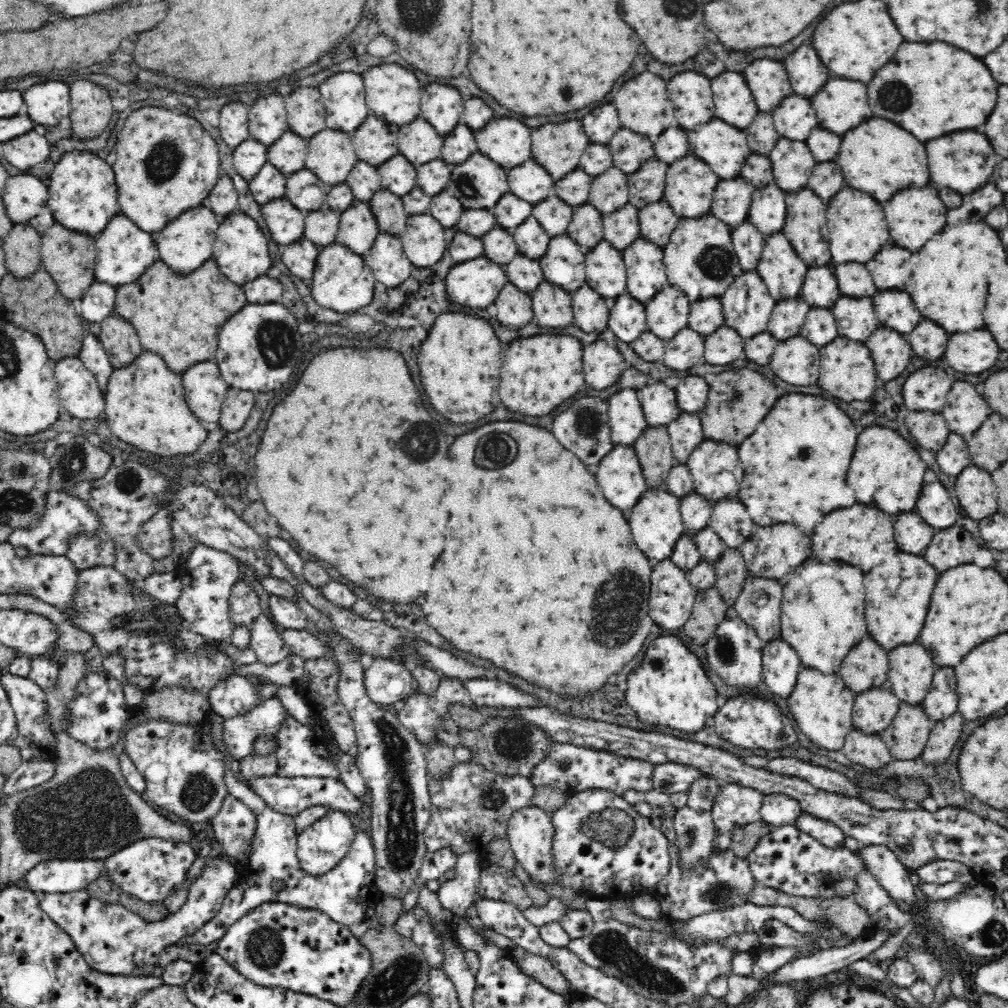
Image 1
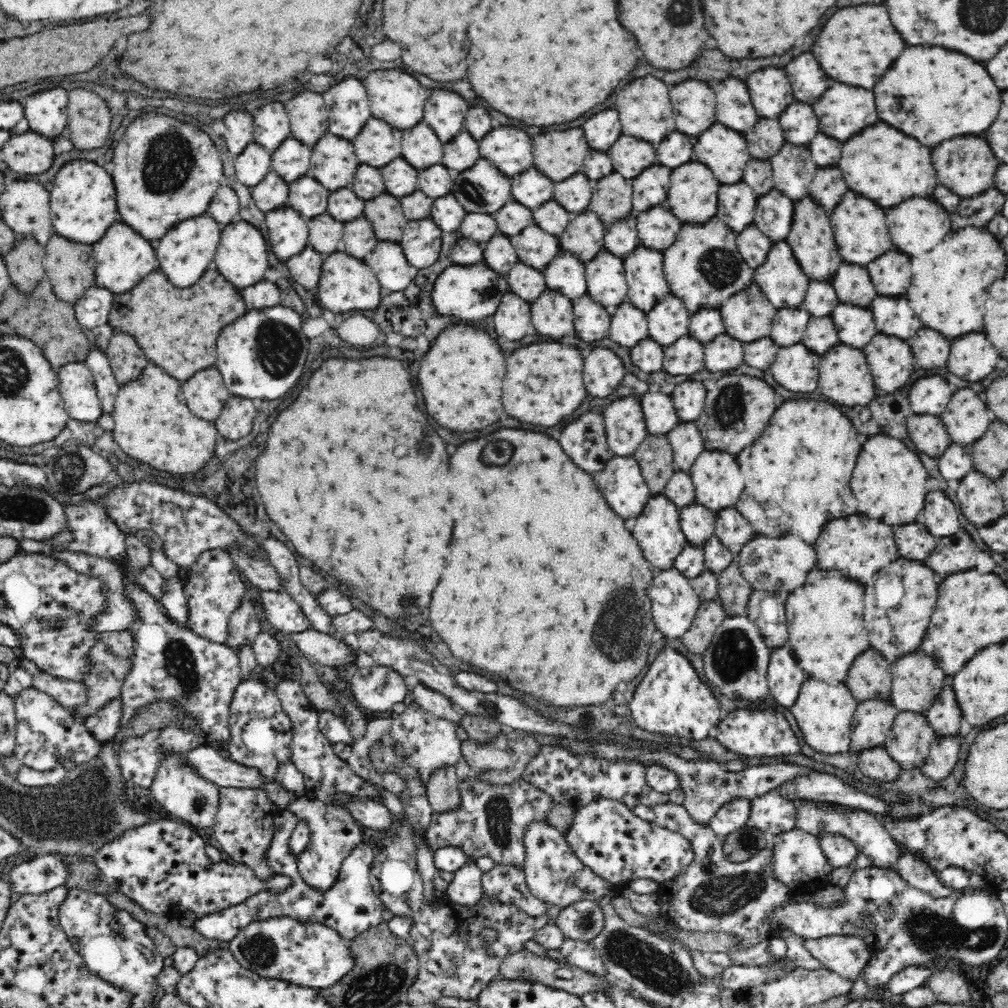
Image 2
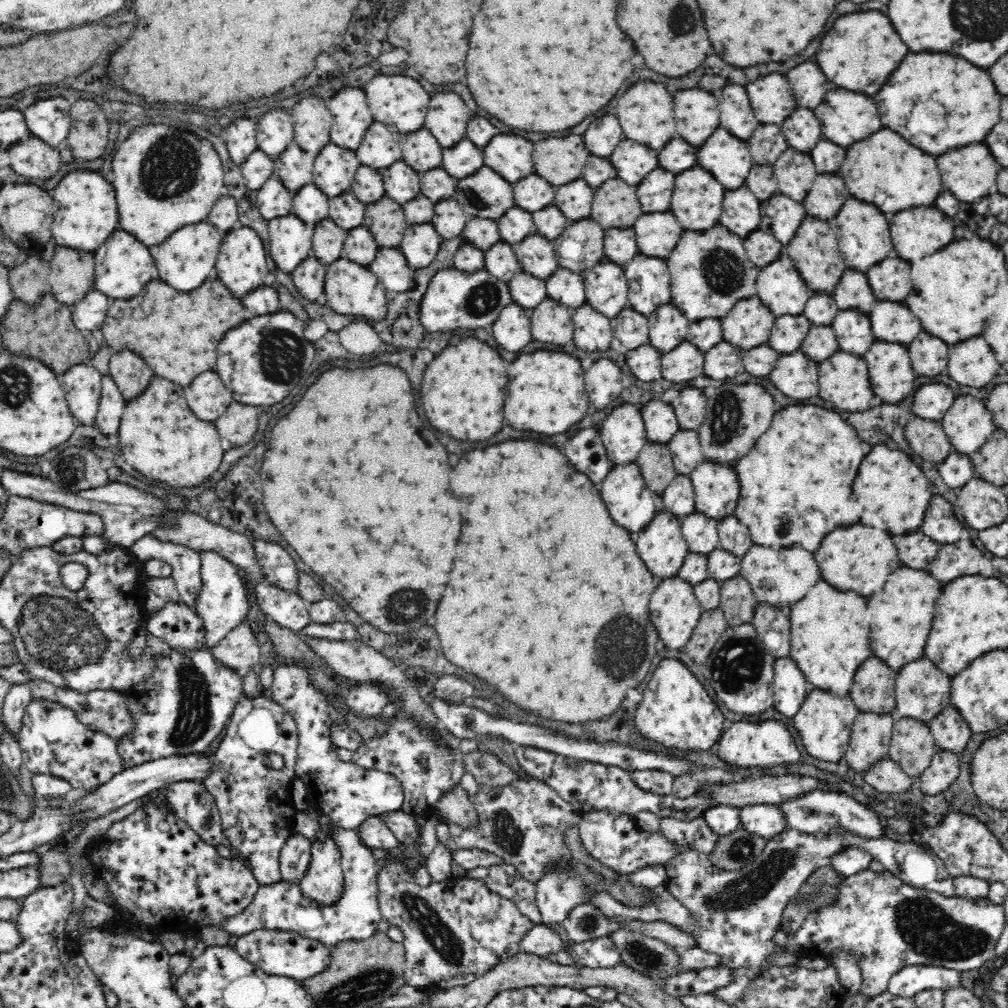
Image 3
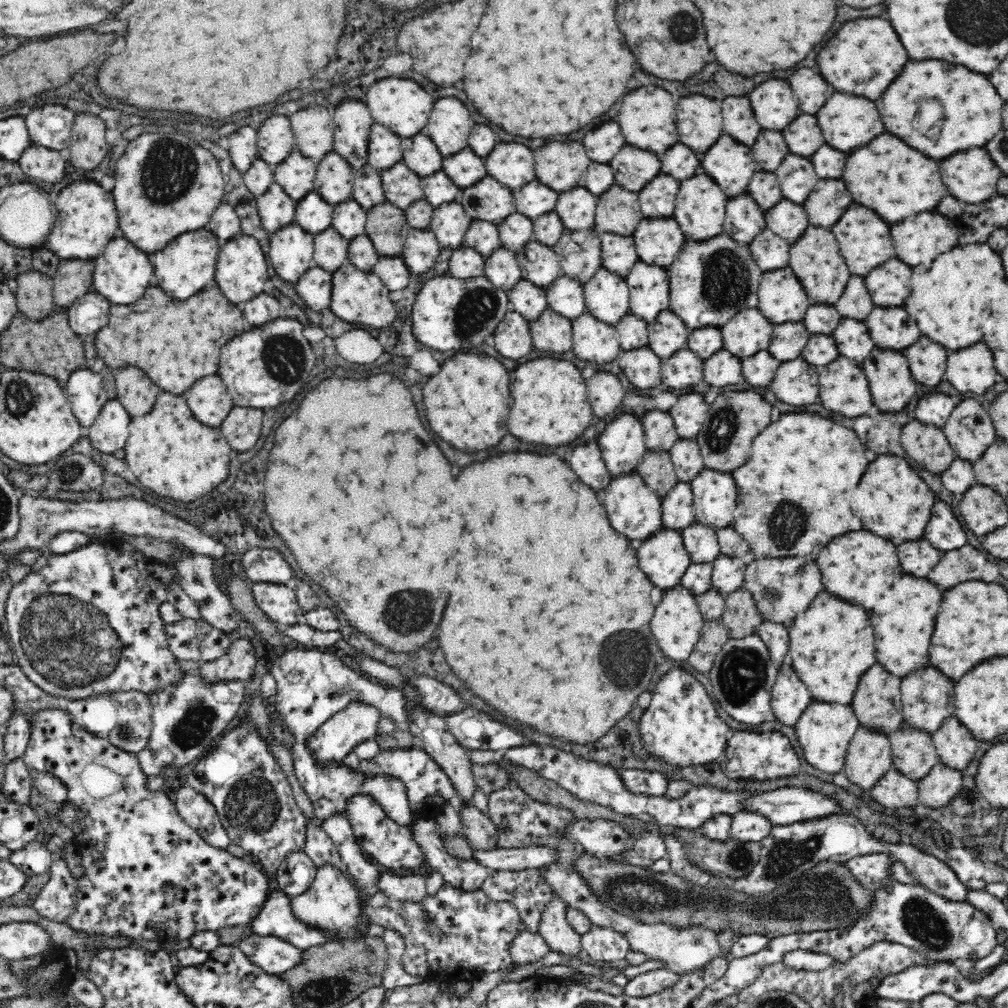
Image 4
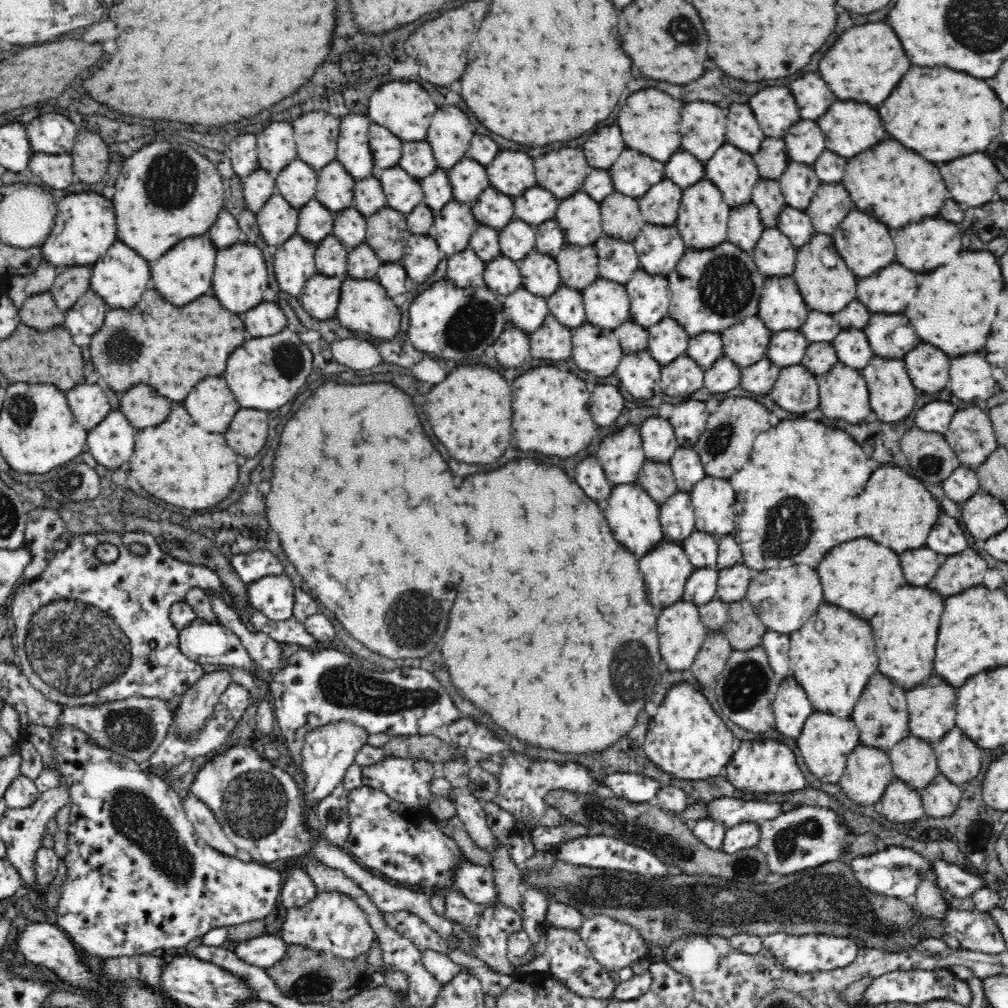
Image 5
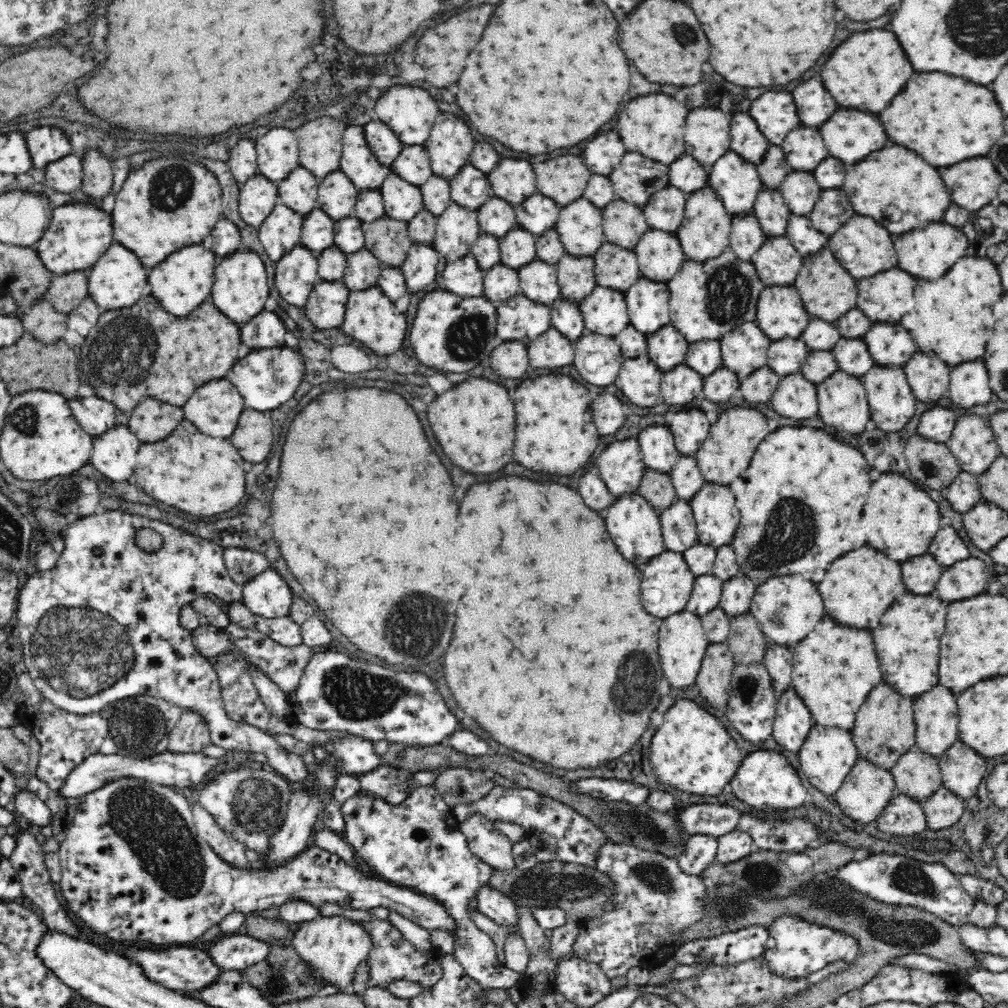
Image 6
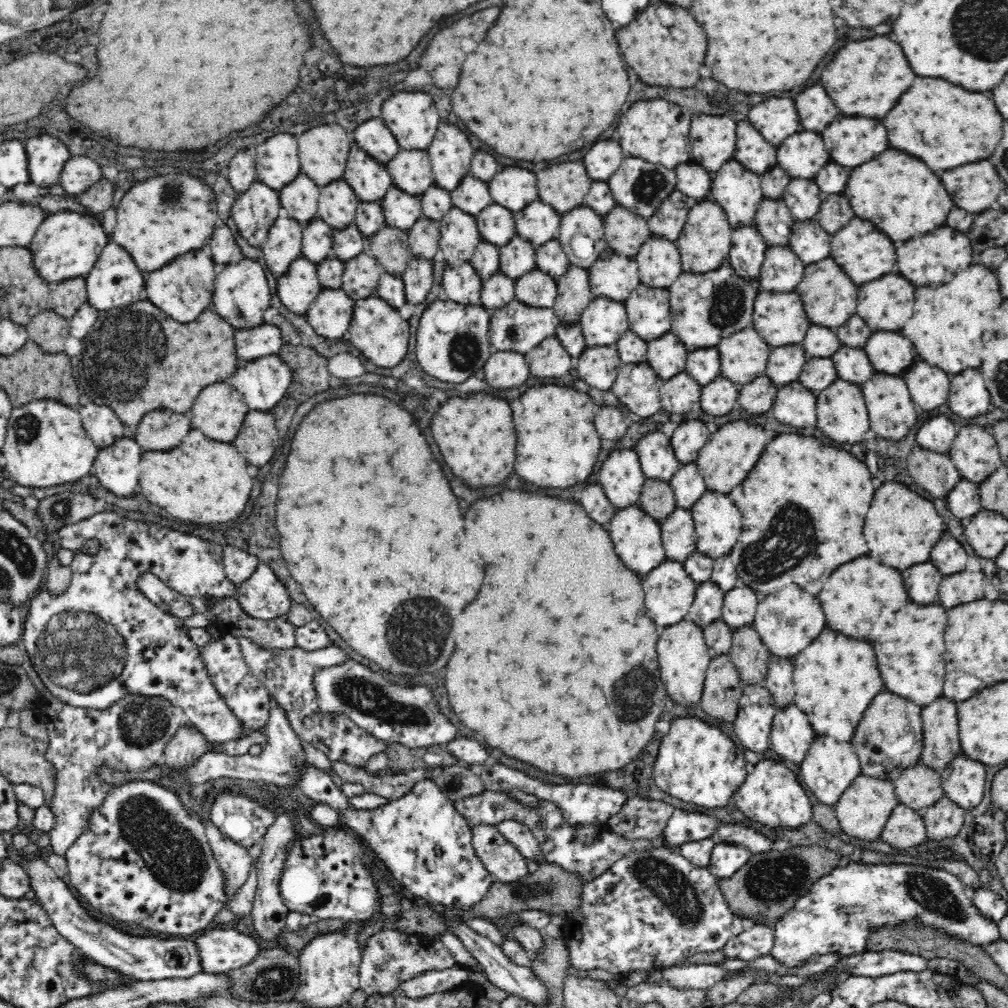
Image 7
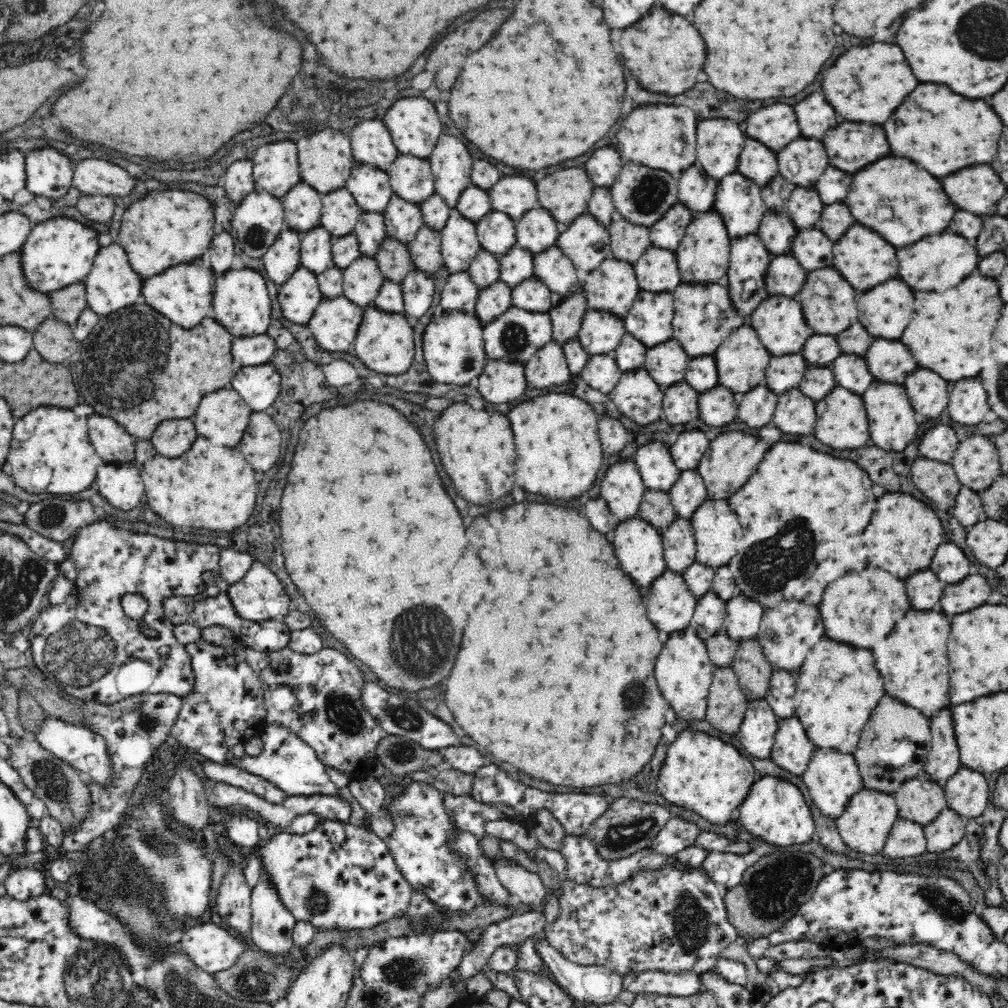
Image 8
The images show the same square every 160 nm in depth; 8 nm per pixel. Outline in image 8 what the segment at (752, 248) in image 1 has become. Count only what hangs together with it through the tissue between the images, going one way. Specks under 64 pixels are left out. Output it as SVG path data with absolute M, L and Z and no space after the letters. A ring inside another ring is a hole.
M792 254L773 256L766 276L767 292L771 296L794 298L805 284L804 276L804 268Z

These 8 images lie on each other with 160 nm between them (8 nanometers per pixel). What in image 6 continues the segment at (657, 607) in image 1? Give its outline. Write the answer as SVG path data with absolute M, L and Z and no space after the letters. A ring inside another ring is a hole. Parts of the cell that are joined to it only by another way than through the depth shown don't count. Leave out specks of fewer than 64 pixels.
M686 610L668 616L667 619L662 619L662 626L660 626L658 636L660 636L658 646L660 670L665 676L666 682L677 692L685 692L690 688L695 688L696 678L698 678L710 644L705 636L700 617Z

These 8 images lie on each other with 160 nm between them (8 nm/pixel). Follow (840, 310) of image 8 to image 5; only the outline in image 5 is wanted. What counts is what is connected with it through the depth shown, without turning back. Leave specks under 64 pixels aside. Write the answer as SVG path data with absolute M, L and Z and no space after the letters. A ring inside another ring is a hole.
M818 234L812 244L797 249L796 266L792 273L793 280L802 292L804 302L810 310L818 310L824 314L836 314L846 308L852 300L856 300L856 282L858 278L848 270L840 254L834 250L832 238L826 234Z

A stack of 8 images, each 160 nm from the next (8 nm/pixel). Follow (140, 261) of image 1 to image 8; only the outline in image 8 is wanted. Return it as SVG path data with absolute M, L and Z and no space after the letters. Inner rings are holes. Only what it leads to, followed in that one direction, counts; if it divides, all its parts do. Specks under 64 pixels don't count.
M118 244L100 248L98 256L94 258L90 274L84 278L84 285L87 304L90 310L98 316L112 315L114 312L120 311L120 308L124 310L126 306L134 305L136 298L140 296L140 290L142 290L140 276L136 276L136 272L130 268L126 252Z

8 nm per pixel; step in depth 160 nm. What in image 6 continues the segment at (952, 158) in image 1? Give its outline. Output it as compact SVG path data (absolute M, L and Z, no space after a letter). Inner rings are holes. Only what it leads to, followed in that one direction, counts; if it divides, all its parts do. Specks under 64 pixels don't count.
M988 158L966 160L952 168L938 168L938 172L950 190L952 200L970 212L992 202L1004 182Z

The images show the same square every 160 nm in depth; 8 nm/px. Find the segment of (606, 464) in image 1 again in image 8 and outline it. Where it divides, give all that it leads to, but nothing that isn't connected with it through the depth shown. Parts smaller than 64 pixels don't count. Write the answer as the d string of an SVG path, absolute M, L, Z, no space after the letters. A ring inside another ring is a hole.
M638 516L624 520L619 523L619 527L612 533L614 538L614 550L616 558L620 562L620 568L626 576L632 578L632 582L638 586L638 590L646 592L651 590L656 579L667 571L667 564L663 558L663 538L661 532L650 526L645 520Z

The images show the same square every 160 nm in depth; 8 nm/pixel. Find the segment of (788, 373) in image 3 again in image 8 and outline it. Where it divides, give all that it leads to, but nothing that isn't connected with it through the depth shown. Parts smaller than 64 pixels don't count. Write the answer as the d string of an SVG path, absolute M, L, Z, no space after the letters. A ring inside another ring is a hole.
M800 390L778 395L773 424L784 434L810 436L814 432L816 413L814 401Z

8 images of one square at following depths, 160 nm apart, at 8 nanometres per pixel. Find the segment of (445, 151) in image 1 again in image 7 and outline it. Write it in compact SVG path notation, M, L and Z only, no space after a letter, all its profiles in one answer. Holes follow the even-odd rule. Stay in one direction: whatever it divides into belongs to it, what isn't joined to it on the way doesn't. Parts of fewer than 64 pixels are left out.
M472 176L464 178L464 182L460 182L460 186L454 192L450 192L450 196L454 207L474 216L494 203L488 184Z

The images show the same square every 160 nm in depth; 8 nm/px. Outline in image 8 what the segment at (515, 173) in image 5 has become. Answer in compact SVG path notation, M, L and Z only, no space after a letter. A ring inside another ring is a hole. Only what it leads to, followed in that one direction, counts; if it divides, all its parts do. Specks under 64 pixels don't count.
M510 176L502 178L492 190L487 190L494 211L507 214L513 221L520 220L528 210L540 208L536 188L528 178Z

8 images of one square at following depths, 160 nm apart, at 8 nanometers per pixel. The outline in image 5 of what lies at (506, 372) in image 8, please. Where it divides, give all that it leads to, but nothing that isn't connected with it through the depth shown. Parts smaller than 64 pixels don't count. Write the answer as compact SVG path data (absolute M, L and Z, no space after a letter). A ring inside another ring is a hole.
M505 326L494 344L496 360L504 368L520 368L530 354L529 335Z

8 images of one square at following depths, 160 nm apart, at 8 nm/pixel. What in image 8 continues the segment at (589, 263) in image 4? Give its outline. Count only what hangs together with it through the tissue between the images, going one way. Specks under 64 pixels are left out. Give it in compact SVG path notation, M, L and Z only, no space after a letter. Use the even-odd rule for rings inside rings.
M584 292L555 302L554 308L549 311L552 325L552 340L558 347L564 347L568 340L576 339L582 319L588 312L588 304Z

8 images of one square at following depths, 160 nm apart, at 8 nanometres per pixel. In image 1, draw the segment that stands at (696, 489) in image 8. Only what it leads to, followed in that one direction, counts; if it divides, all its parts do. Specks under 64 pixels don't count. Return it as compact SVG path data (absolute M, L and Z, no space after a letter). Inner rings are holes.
M681 412L681 416L667 426L675 464L685 464L693 450L705 441L698 415Z

